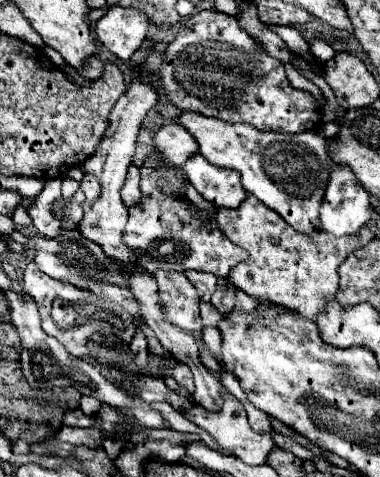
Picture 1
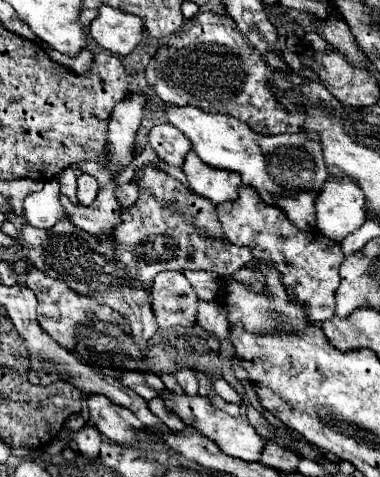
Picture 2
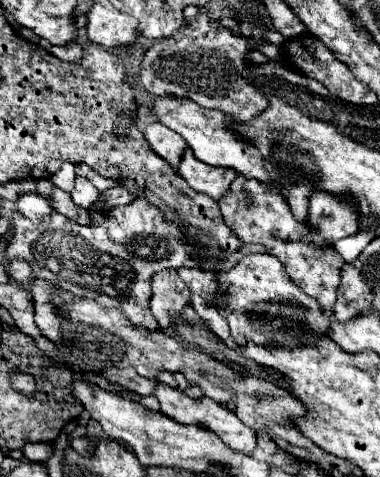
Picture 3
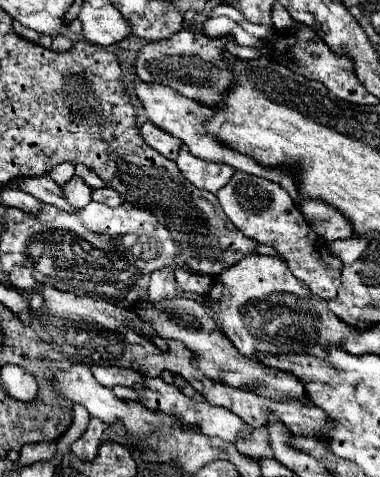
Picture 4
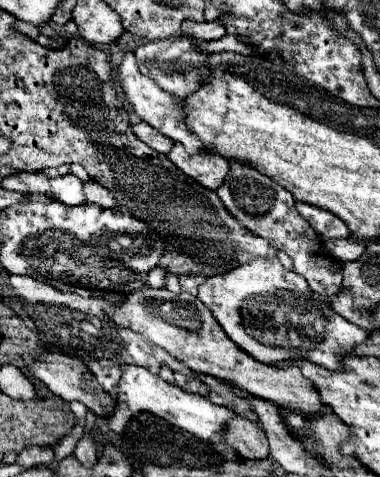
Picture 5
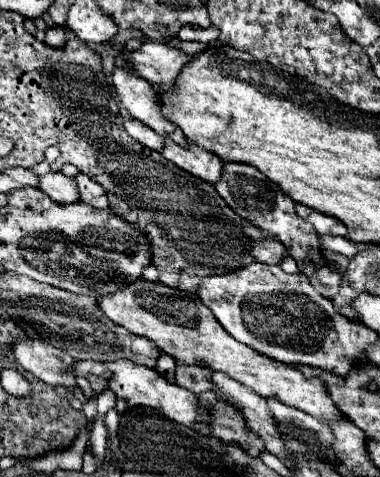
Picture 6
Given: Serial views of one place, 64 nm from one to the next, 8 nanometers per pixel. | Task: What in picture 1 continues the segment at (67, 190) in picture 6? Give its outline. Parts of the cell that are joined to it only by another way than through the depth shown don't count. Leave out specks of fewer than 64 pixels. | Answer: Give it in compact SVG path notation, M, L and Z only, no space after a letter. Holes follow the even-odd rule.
M84 174L82 182L80 182L80 190L84 192L86 202L94 202L98 198L98 194L100 194L100 182L96 180L96 176Z

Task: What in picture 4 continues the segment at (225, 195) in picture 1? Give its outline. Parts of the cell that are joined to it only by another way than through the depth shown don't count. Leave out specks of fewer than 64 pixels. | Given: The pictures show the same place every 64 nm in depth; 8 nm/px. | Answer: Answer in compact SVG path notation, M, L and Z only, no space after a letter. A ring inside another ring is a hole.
M184 144L180 146L180 152L174 162L180 168L180 172L186 176L186 180L190 180L196 188L208 190L212 194L216 194L224 184L228 184L228 180L236 172L228 164L210 162L210 160L202 160L202 158L192 156L188 152L188 148L184 148Z

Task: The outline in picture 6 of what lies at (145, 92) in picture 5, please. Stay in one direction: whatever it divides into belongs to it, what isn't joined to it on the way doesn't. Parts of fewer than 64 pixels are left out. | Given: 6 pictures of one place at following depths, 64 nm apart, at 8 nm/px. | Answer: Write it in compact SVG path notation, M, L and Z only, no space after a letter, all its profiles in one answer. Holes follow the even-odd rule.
M114 70L112 84L120 102L132 114L132 118L140 120L142 124L148 124L166 140L186 144L186 138L180 132L180 128L168 122L164 116L160 116L156 90L144 78L134 76L130 70Z

